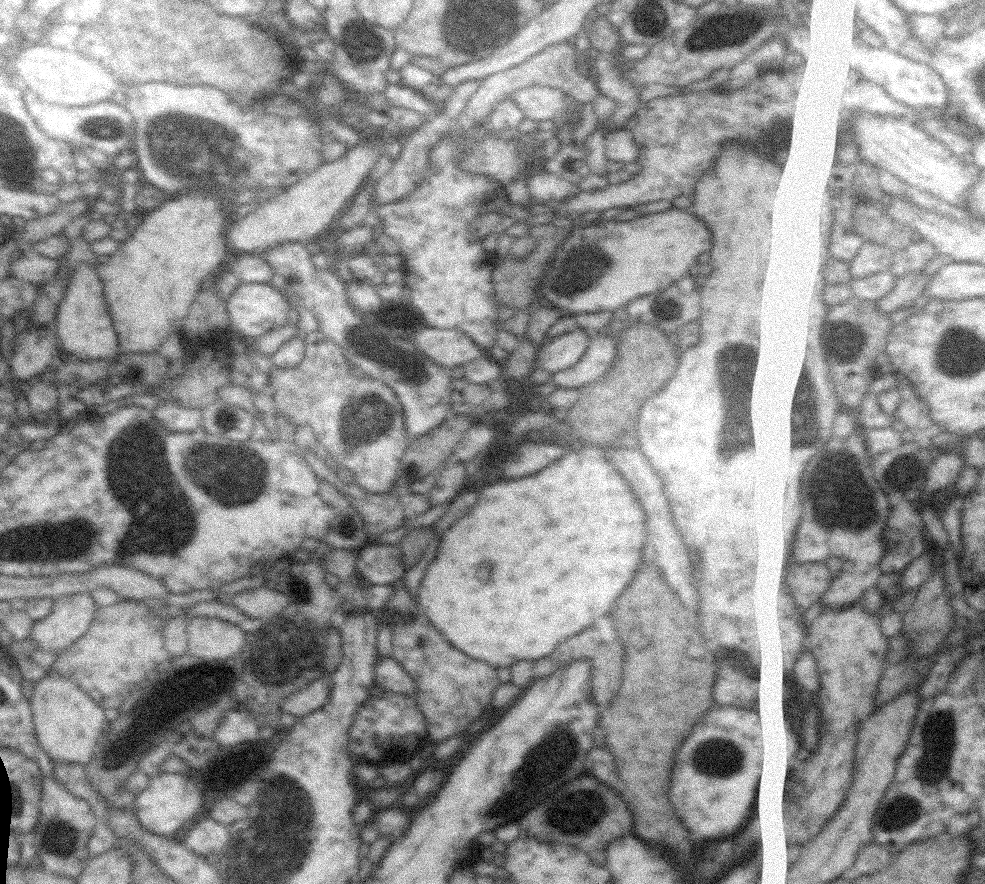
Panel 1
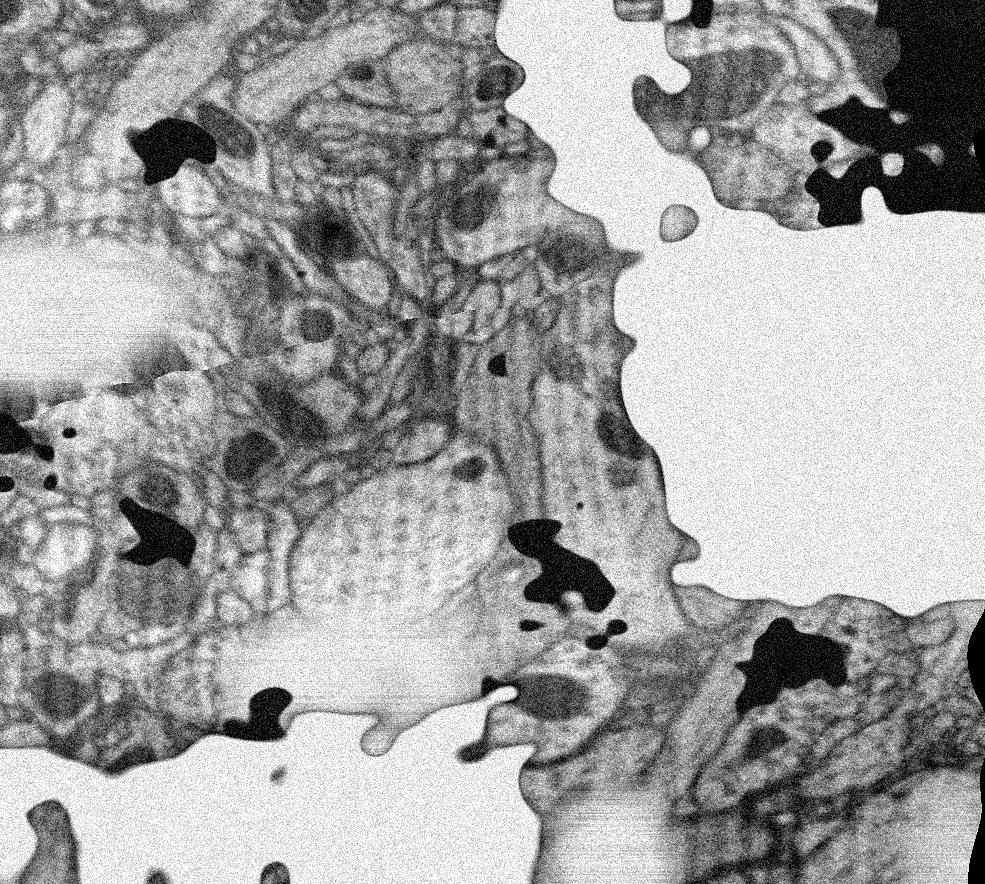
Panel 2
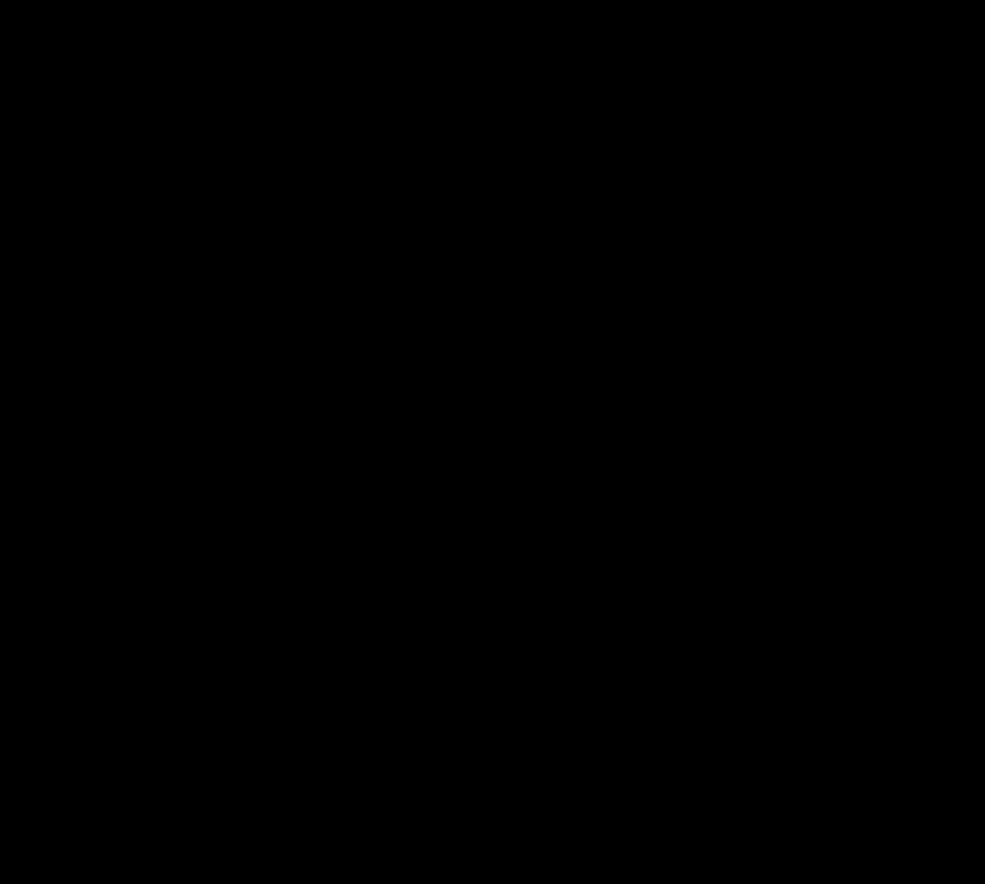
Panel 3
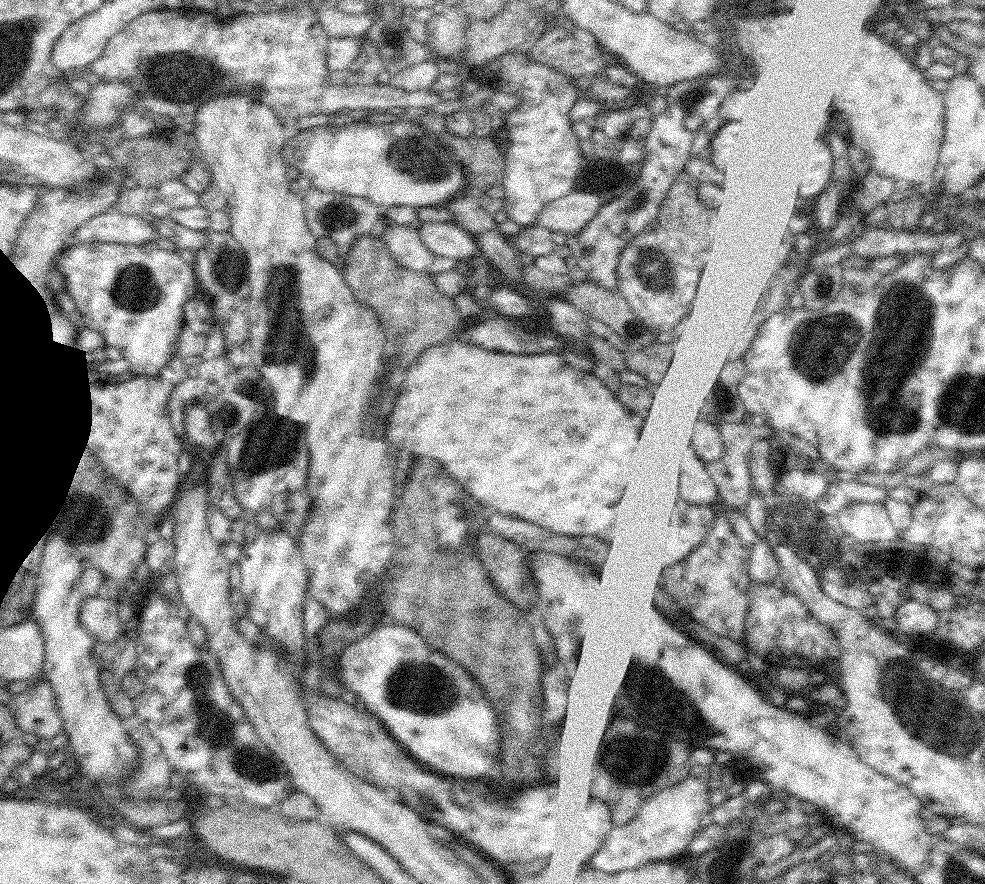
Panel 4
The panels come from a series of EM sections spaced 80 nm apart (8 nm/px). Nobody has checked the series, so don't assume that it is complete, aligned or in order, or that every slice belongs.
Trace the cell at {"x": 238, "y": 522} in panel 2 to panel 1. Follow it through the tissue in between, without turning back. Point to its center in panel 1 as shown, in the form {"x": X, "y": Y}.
{"x": 380, "y": 565}

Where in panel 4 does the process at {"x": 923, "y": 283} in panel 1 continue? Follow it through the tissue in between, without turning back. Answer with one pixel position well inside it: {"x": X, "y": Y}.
{"x": 169, "y": 230}

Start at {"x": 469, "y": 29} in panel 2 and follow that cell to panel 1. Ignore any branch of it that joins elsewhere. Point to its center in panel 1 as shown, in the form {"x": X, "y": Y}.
{"x": 544, "y": 104}

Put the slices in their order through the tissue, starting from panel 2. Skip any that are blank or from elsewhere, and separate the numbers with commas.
2, 4, 1

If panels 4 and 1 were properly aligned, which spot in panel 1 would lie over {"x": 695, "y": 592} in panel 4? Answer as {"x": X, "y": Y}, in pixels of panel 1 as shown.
{"x": 471, "y": 692}

